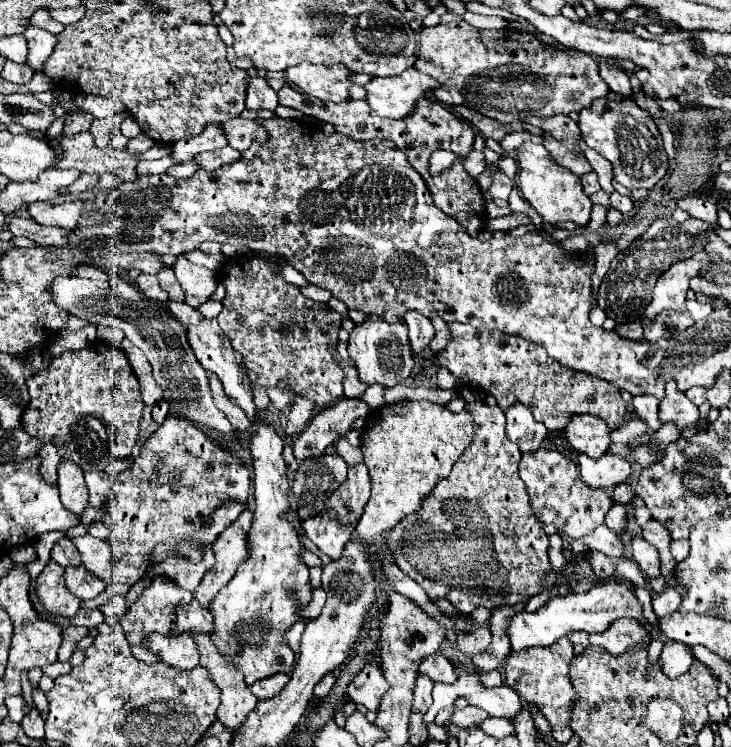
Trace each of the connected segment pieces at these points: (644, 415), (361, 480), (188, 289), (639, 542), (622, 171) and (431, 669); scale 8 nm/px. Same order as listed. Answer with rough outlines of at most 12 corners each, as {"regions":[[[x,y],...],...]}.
{"regions":[[[656,396],[634,398],[636,416],[652,432],[660,430]],[[364,462],[350,466],[324,512],[302,522],[338,560],[370,498]],[[188,262],[172,266],[186,292],[186,304],[198,308],[216,292],[216,274]],[[632,538],[632,560],[648,578],[660,576],[656,548]],[[632,98],[580,110],[584,142],[628,190],[664,178],[652,116]],[[440,652],[418,666],[432,682],[456,682],[454,666]]]}

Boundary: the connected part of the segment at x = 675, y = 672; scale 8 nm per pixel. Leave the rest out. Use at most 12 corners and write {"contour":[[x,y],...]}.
{"contour":[[668,642],[660,662],[668,678],[676,678],[694,662],[682,642]]}

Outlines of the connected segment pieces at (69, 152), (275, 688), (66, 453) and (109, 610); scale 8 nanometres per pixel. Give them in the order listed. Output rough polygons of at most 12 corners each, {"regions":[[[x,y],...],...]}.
{"regions":[[[90,132],[60,138],[58,168],[138,178],[138,154],[100,150]],[[274,674],[254,682],[250,692],[260,700],[280,694],[288,684],[286,674]],[[124,350],[64,352],[28,380],[22,428],[102,472],[144,402]],[[112,596],[100,610],[106,618],[120,618],[128,608],[124,596]]]}

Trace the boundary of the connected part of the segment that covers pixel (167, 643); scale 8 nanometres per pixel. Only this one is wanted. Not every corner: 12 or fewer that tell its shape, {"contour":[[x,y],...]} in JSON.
{"contour":[[150,634],[144,646],[162,662],[188,670],[198,664],[190,634]]}

